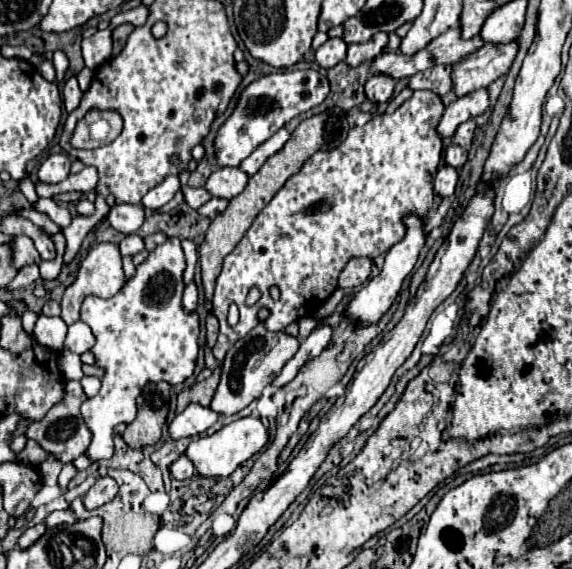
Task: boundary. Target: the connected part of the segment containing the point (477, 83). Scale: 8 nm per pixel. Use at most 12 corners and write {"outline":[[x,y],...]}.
{"outline":[[484,43],[452,67],[452,91],[464,97],[506,75],[518,43]]}

